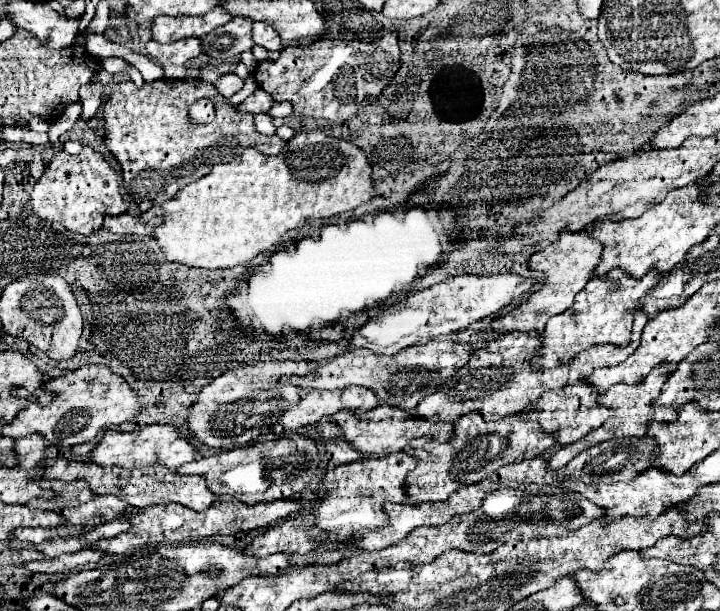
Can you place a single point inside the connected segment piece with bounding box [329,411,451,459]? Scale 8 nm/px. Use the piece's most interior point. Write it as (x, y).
(373, 439)

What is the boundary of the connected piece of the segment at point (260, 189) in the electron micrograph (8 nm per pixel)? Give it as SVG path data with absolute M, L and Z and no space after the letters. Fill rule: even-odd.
M299 133L293 135L287 141L285 151L275 157L265 157L247 147L235 161L215 165L209 175L183 187L173 199L165 201L163 207L157 209L157 213L163 215L163 223L153 231L153 237L167 261L201 269L227 269L251 261L257 253L275 245L279 237L291 229L353 211L373 197L375 189L371 165L359 147L325 133Z

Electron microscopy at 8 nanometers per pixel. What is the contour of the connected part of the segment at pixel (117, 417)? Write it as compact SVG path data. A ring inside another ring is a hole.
M87 365L77 371L69 371L61 377L47 379L43 387L49 393L53 393L51 403L41 407L37 399L31 399L29 405L17 413L13 423L1 429L1 435L15 439L39 433L49 445L71 447L93 441L103 429L107 429L107 425L119 425L123 421L131 421L141 411L139 397L135 391L131 391L125 379L113 375L107 367L99 365Z

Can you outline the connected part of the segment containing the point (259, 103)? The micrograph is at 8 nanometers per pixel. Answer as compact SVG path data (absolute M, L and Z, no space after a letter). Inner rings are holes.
M255 89L255 93L249 95L243 103L239 103L235 107L235 111L257 115L257 113L267 113L271 109L271 105L273 105L273 97L267 95L265 91L261 91L261 89Z

